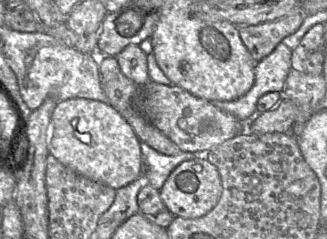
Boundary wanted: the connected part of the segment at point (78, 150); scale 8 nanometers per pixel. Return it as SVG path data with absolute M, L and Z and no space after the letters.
M96 100L59 101L48 127L47 147L52 156L75 173L115 190L129 185L143 173L140 143L131 126L113 107Z

